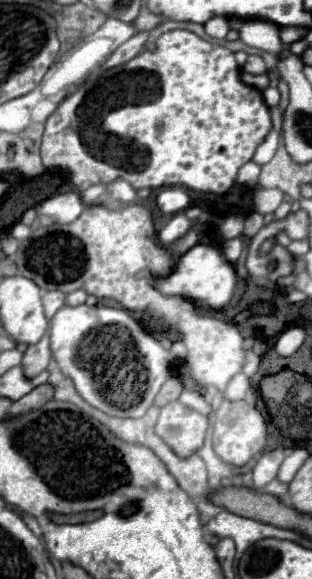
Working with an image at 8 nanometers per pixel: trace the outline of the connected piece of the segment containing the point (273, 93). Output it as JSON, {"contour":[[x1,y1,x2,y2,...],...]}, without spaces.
{"contour":[[269,86,262,91,263,99,268,107,275,107,279,104,281,95,277,87]]}

